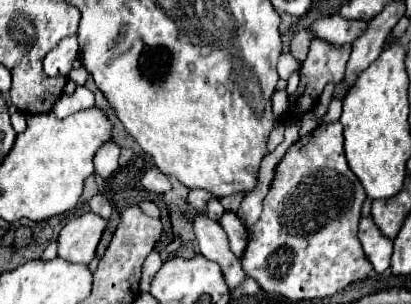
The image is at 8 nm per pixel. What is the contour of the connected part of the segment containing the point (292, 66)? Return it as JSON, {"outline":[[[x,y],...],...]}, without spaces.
{"outline":[[[283,51],[281,53],[281,57],[279,57],[279,61],[277,61],[277,71],[279,71],[279,77],[281,79],[287,79],[293,71],[297,71],[301,67],[301,63],[291,55],[291,53],[287,53],[287,51]]]}

